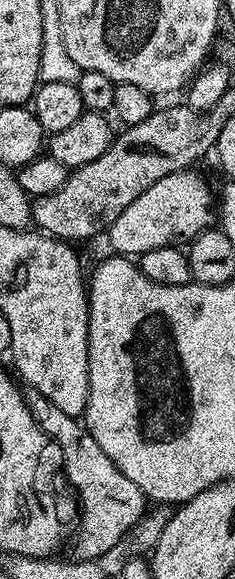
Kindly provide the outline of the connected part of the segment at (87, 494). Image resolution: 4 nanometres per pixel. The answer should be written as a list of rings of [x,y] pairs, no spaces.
[[[28,389],[24,393],[24,401],[40,424],[40,430],[55,444],[56,441],[60,444],[60,453],[64,456],[62,473],[72,486],[80,506],[78,528],[74,533],[75,556],[85,561],[110,551],[110,547],[123,541],[124,536],[146,516],[144,493],[134,483],[130,483],[122,471],[118,471],[110,455],[106,455],[106,451],[94,443],[94,435],[90,435],[77,418],[54,407],[54,403],[50,403],[50,399],[42,396],[37,389]]]

